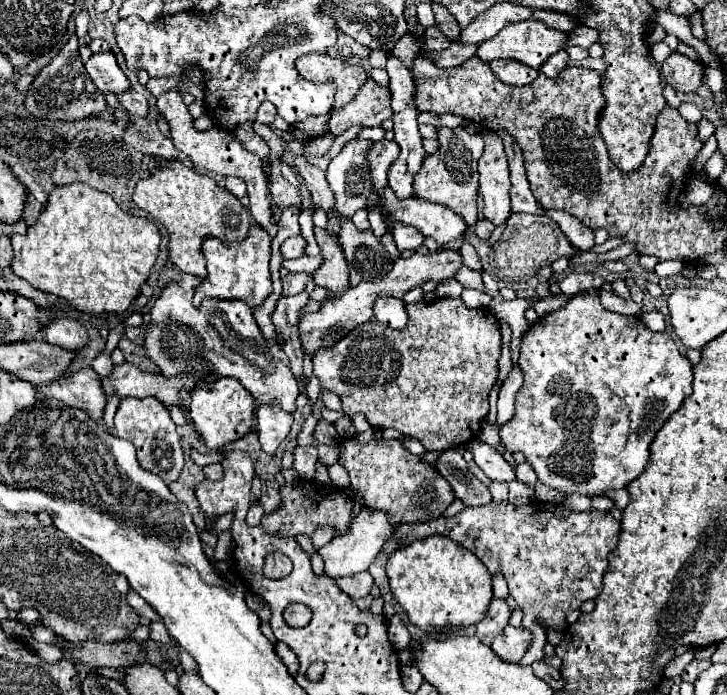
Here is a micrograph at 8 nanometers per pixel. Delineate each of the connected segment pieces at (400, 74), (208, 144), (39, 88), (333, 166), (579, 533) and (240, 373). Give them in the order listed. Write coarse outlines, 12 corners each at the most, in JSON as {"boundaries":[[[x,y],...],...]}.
{"boundaries":[[[390,57],[394,141],[400,157],[388,187],[414,195],[412,179],[426,157],[414,107],[414,75]],[[180,91],[158,97],[178,151],[196,169],[242,177],[250,215],[272,229],[262,159],[230,133],[204,131]],[[72,35],[40,69],[24,105],[36,119],[76,121],[108,105]],[[354,139],[330,161],[328,185],[336,197],[326,231],[366,207],[372,193],[366,145]],[[510,501],[396,527],[502,573],[544,657],[546,627],[598,595],[620,523]],[[172,281],[144,345],[166,377],[210,361],[260,405],[294,413],[300,387],[242,301]]]}

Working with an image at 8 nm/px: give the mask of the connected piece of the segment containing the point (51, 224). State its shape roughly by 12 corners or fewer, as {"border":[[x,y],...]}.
{"border":[[74,183],[12,271],[88,315],[124,313],[160,251],[152,221]]}

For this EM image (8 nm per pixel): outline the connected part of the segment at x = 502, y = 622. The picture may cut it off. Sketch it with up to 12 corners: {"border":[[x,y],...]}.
{"border":[[492,599],[476,635],[490,645],[508,625],[506,601]]}

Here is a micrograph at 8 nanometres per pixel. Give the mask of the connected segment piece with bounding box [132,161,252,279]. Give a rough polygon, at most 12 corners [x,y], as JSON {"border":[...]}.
{"border":[[170,161],[134,203],[166,227],[170,261],[206,277],[202,241],[246,239],[248,209]]}

